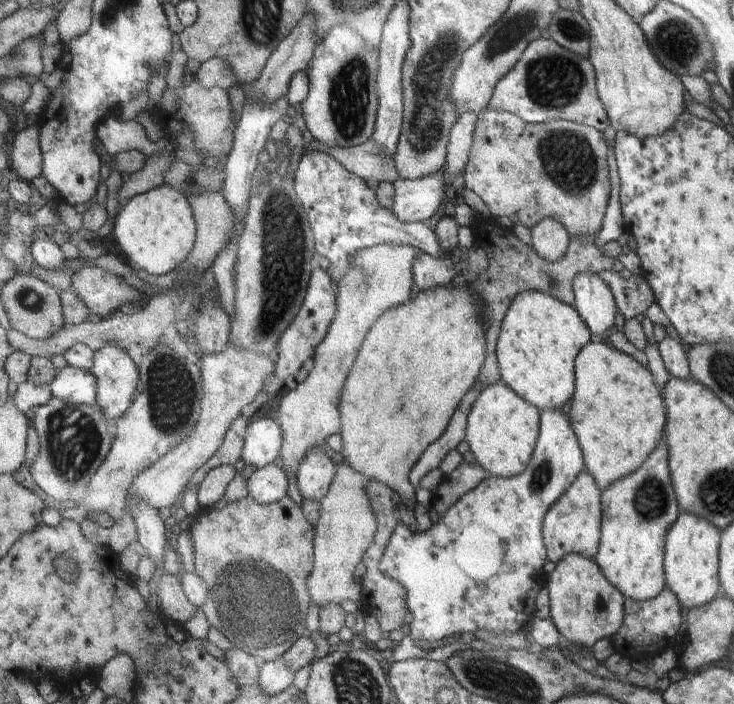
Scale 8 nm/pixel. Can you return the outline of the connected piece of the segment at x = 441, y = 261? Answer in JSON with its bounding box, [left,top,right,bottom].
[415,253,458,291]

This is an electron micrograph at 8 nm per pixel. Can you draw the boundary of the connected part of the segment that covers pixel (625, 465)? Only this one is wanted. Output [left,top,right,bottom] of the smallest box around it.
[568,337,667,492]

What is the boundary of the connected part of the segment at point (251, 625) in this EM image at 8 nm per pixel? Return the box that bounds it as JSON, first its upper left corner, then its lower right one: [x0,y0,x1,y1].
[191,496,317,663]

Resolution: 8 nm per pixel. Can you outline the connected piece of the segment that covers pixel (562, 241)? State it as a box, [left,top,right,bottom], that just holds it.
[531,218,570,262]

